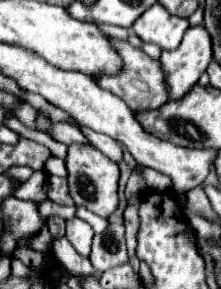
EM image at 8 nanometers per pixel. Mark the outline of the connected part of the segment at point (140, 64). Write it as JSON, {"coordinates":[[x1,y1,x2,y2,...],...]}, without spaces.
{"coordinates":[[111,37,109,41,111,41,113,49,119,53,119,57,123,61,123,69,117,75,103,75,95,83,99,83,107,91,119,95,127,103,131,113,135,113,135,115,141,111,159,109,167,101,167,87,163,87,163,71,159,69,159,61,153,61,149,55,143,53,143,49,131,47,123,39]]}

